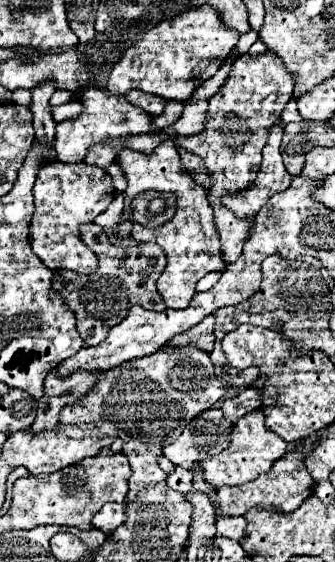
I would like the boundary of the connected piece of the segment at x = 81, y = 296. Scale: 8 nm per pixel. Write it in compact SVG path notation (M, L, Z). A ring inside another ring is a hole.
M95 223L81 225L81 239L97 255L97 273L79 275L73 271L55 271L53 289L61 293L69 309L75 313L77 331L83 345L99 345L111 327L121 323L133 305L141 305L149 311L163 311L165 303L157 293L155 281L165 269L165 253L157 243L111 243L105 231Z

